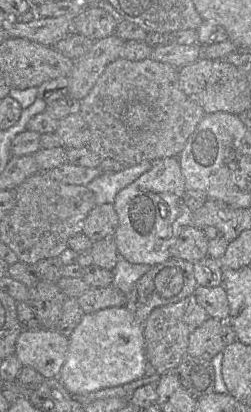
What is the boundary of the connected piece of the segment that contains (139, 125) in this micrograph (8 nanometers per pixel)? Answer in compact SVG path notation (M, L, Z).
M118 58L110 63L91 91L80 101L79 113L88 125L88 148L101 159L114 159L123 167L178 157L188 138L205 116L202 108L182 91L178 69L151 58L140 61Z

